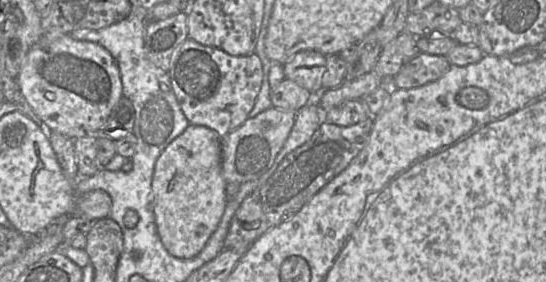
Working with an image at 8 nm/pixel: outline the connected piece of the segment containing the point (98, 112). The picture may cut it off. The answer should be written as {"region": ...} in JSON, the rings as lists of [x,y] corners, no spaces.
{"region":[[[43,32],[40,40],[28,51],[16,82],[42,124],[49,131],[57,132],[71,140],[85,136],[98,138],[99,130],[105,125],[112,109],[122,96],[119,68],[108,50],[95,42],[72,39],[69,34],[46,39]]]}

